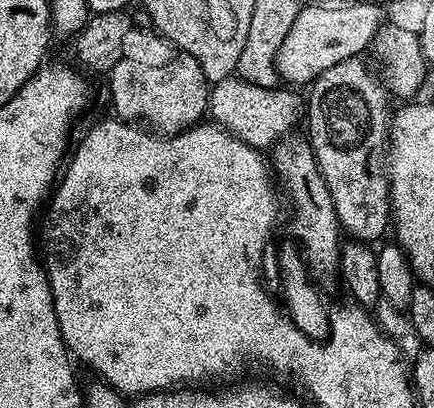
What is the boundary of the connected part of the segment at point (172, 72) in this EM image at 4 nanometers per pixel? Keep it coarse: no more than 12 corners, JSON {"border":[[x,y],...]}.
{"border":[[156,30],[107,72],[120,118],[168,137],[202,122],[211,84]]}

